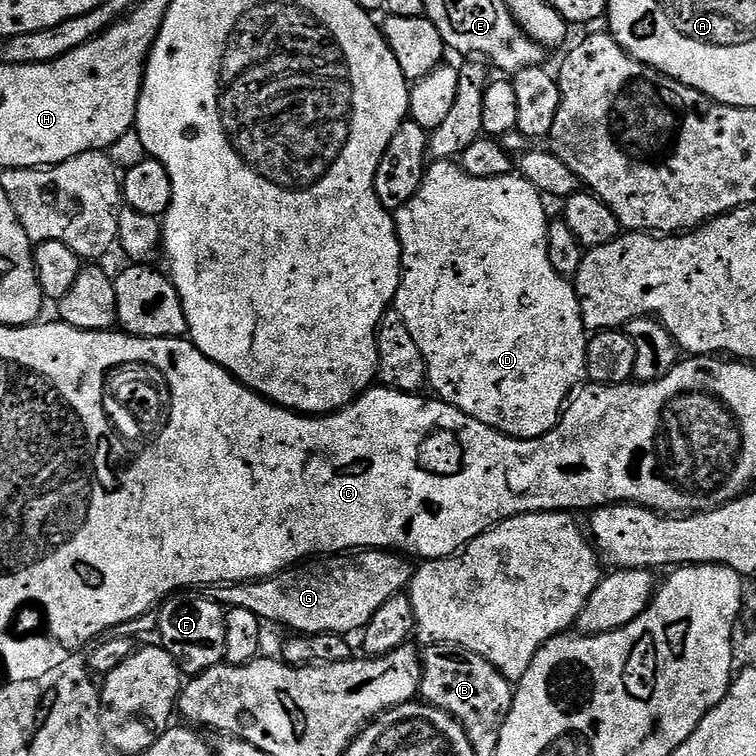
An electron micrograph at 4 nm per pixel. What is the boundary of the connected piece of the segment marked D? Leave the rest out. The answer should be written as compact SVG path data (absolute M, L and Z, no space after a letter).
M432 160L424 173L424 181L418 190L418 194L414 194L414 198L410 198L410 202L406 202L406 206L402 206L394 214L396 233L400 239L400 266L402 269L400 285L396 291L396 299L394 301L394 312L395 315L402 318L406 330L410 330L410 335L413 336L414 342L418 342L418 350L422 350L422 358L426 358L426 366L428 367L427 387L429 389L433 388L436 391L433 393L450 406L454 406L466 414L470 414L470 418L478 418L478 422L482 422L486 426L490 426L507 436L518 436L521 438L544 436L550 430L554 430L556 423L559 422L566 405L569 403L570 397L585 383L588 374L586 350L588 349L590 333L582 322L582 310L580 309L580 299L576 293L575 283L569 277L558 274L558 270L554 270L554 266L550 266L550 254L548 253L548 225L550 223L550 215L548 216L547 210L544 209L544 203L546 203L546 200L541 192L533 184L526 182L523 176L519 174L509 174L499 176L498 178L474 178L470 174L466 174L459 163L450 160Z

